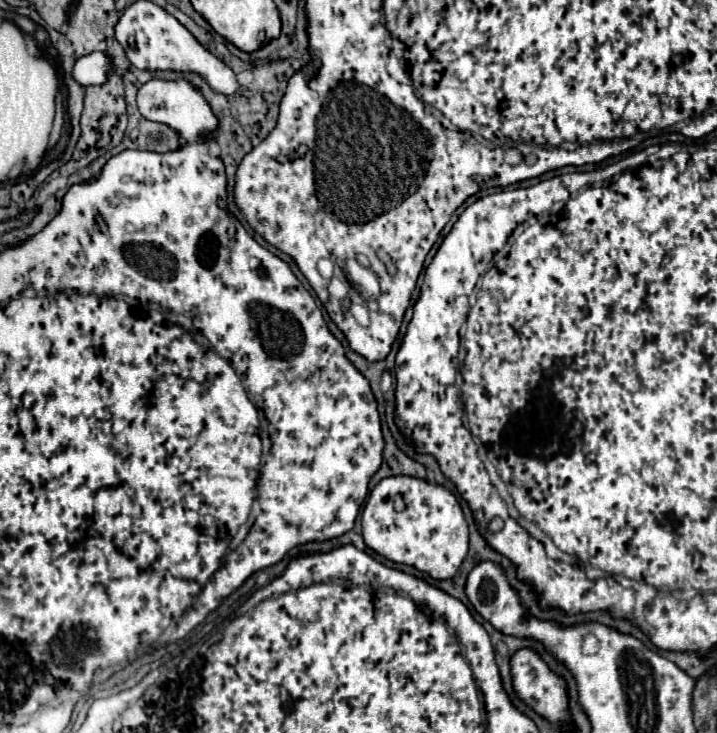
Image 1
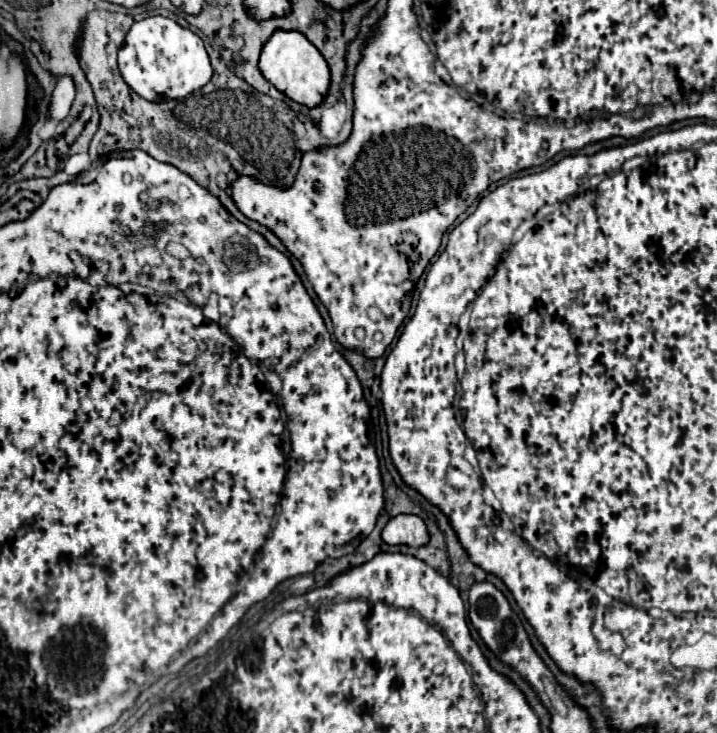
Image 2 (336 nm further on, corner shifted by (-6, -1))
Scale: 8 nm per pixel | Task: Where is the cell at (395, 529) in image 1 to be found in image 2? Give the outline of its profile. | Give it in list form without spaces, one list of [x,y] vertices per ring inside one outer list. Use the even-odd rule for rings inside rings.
[[[395,516],[387,522],[383,530],[383,540],[387,544],[407,544],[407,546],[423,546],[429,542],[427,528],[417,516]]]

